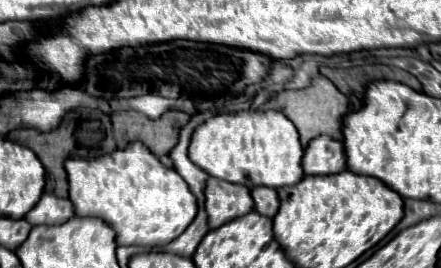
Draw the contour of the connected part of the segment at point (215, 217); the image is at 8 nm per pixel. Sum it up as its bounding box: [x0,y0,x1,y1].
[205,177,253,227]

